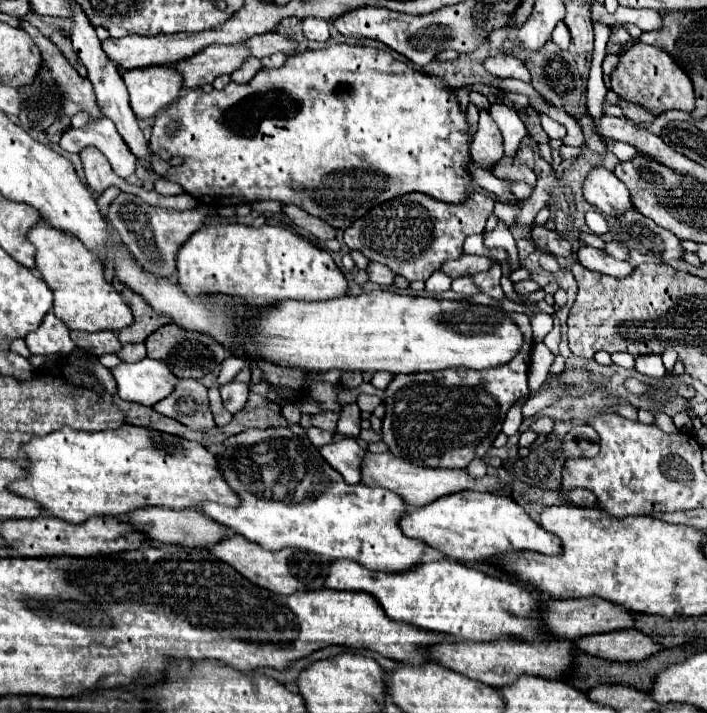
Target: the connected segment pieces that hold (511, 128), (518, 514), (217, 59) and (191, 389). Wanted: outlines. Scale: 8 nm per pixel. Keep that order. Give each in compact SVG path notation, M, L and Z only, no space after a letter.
M491 105L489 115L493 117L493 121L497 123L497 127L501 129L503 135L503 145L505 145L505 157L513 159L517 153L517 147L521 143L521 139L527 135L527 129L523 125L523 121L519 119L517 111L509 109L507 105Z
M459 491L435 499L429 505L407 511L401 517L399 527L403 535L423 541L425 545L439 549L447 557L461 561L483 561L499 557L505 551L531 549L545 555L559 553L559 539L545 533L511 497L487 491Z
M209 45L203 51L173 63L173 67L183 77L183 89L201 89L219 75L233 73L247 57L249 51L241 51L237 45Z
M179 379L173 393L153 405L165 417L171 417L189 429L211 429L213 417L209 411L207 387L193 379Z

